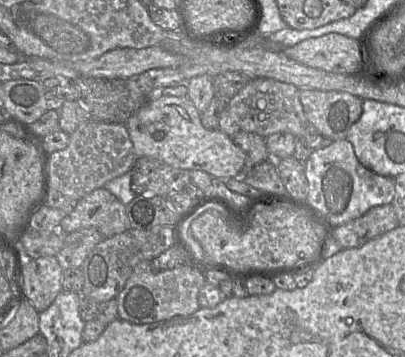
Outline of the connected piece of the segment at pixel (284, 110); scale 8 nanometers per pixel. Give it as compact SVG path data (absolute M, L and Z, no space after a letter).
M272 78L252 79L228 102L228 110L241 130L256 133L264 138L277 132L288 132L302 137L308 121L299 98L299 89L289 83Z

